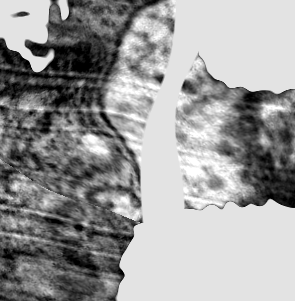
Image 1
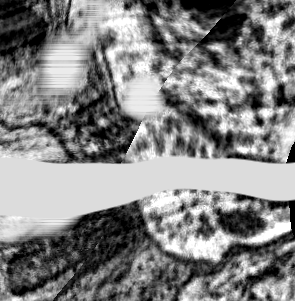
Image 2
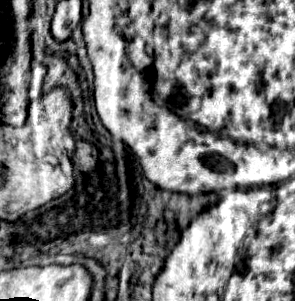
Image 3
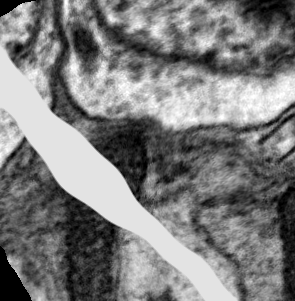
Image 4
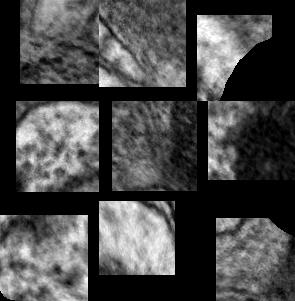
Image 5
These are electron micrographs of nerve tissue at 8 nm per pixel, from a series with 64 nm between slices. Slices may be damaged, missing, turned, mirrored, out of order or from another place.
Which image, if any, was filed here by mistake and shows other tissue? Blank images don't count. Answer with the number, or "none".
none

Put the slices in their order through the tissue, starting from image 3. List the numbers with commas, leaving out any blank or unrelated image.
3, 4, 2, 5, 1

